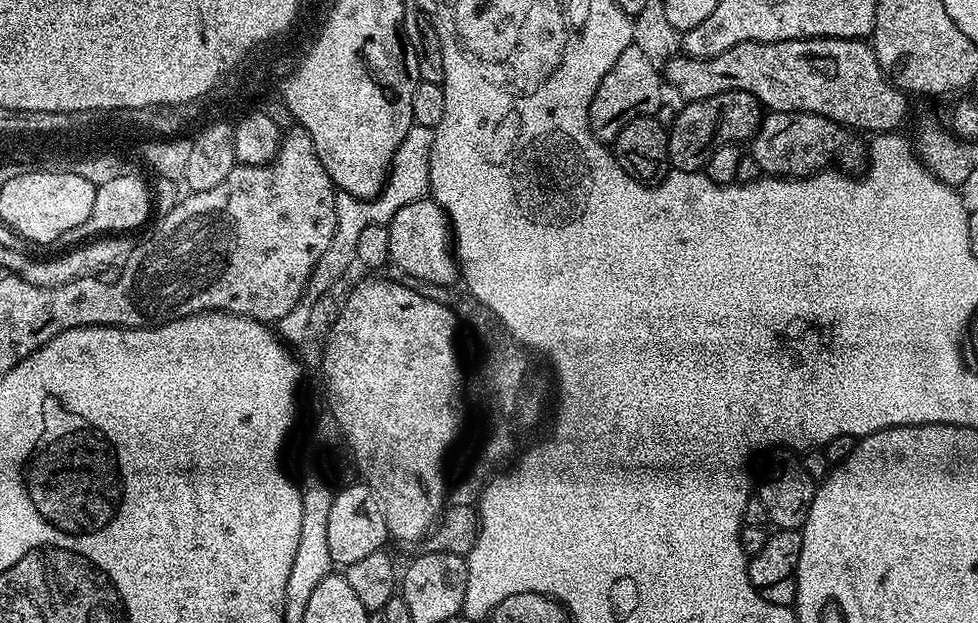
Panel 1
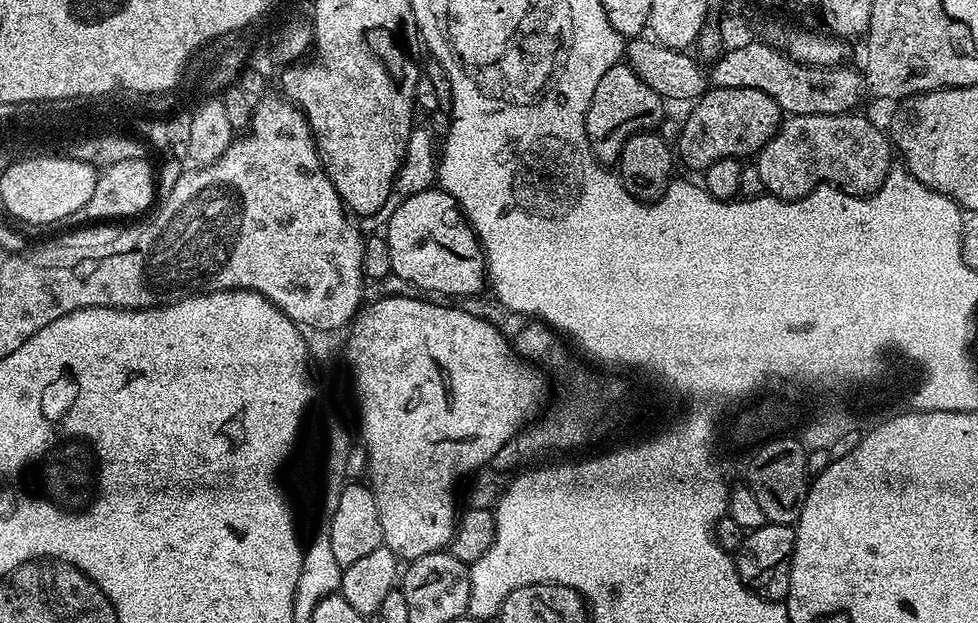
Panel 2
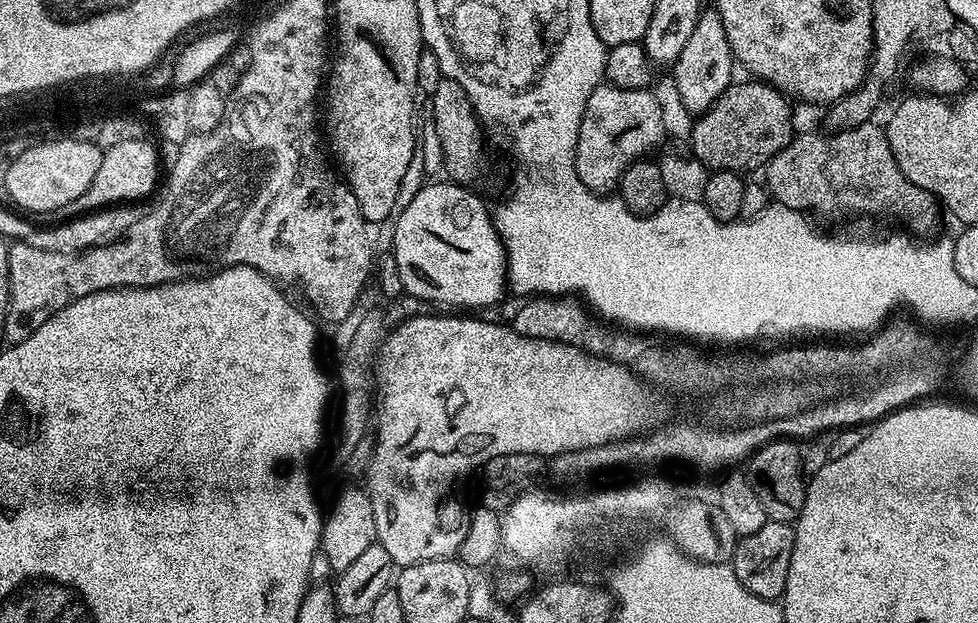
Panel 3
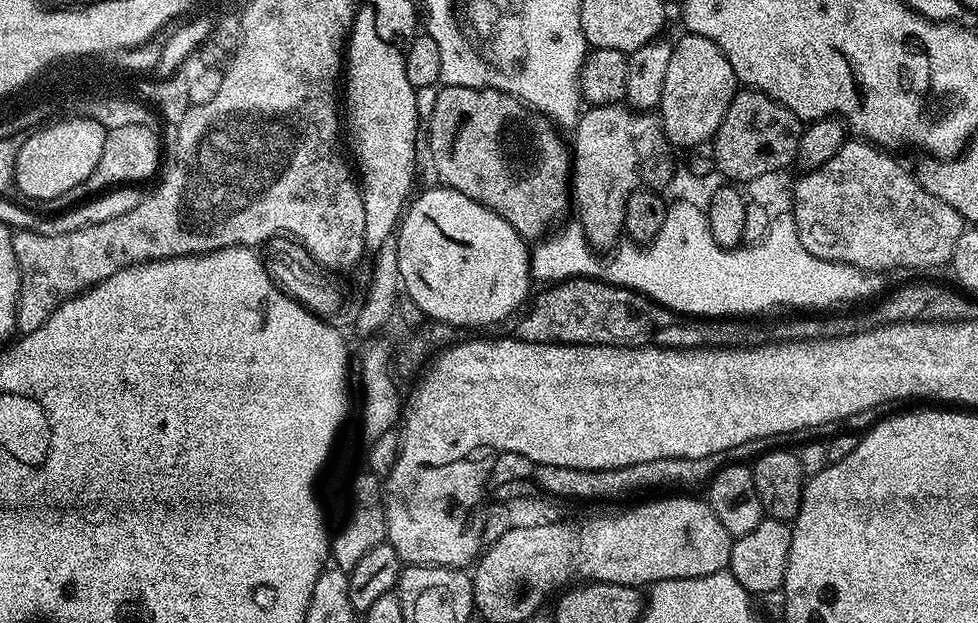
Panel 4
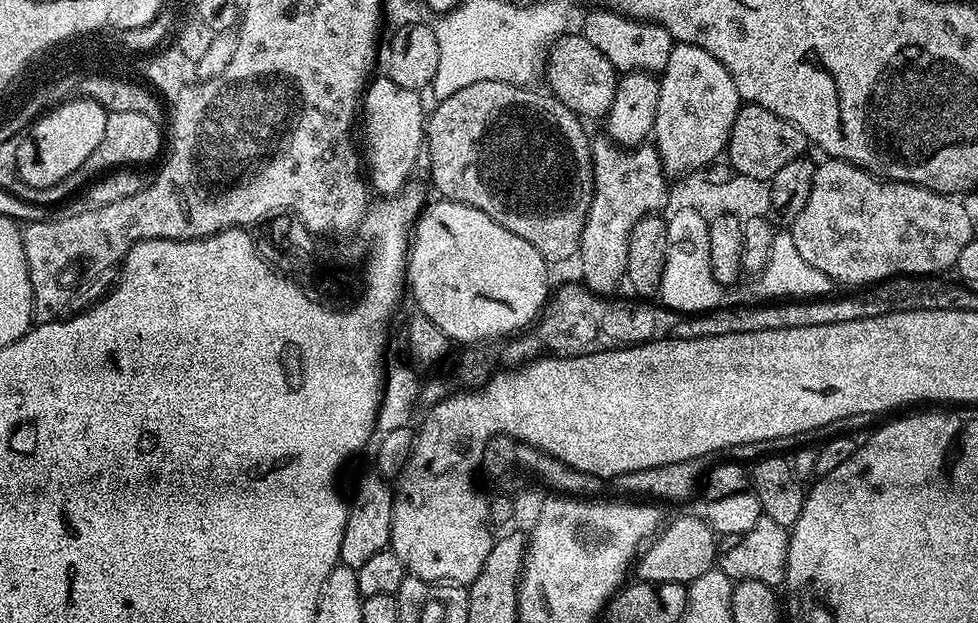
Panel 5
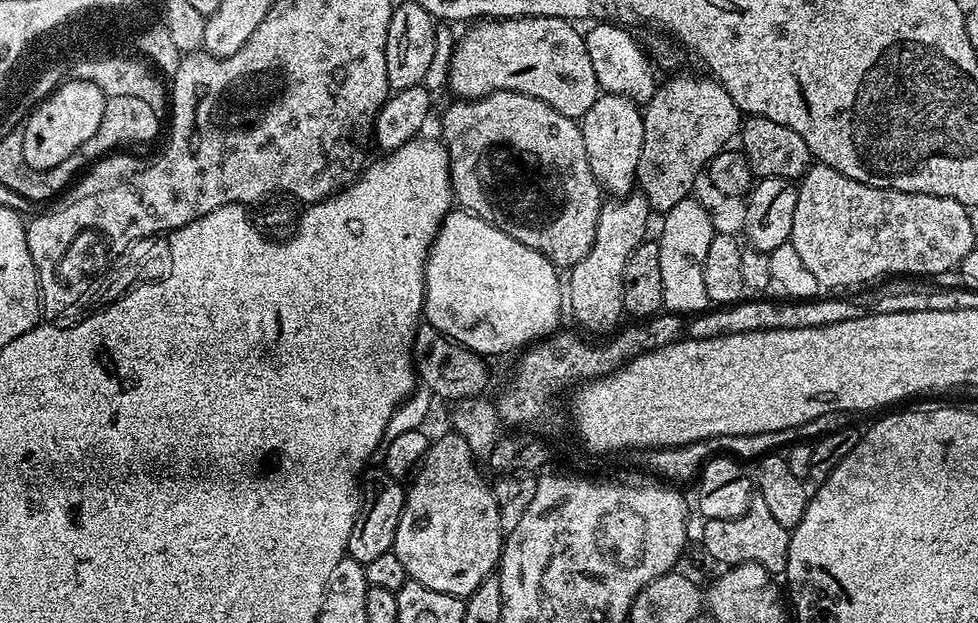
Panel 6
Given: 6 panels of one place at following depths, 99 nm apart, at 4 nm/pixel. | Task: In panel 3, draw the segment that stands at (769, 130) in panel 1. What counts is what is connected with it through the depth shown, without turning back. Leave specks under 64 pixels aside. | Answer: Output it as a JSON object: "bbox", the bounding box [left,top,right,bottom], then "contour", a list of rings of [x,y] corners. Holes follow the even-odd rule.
{"bbox":[763,123,938,233],"contour":[[[879,123],[859,124],[841,132],[819,131],[797,131],[791,142],[773,160],[769,160],[763,169],[763,183],[775,203],[785,204],[787,208],[796,208],[805,214],[821,212],[824,216],[901,216],[913,228],[913,233],[935,230],[936,208],[938,212],[936,197],[914,186],[914,182],[910,182],[906,174],[898,170],[898,162],[894,162],[888,135]]]}

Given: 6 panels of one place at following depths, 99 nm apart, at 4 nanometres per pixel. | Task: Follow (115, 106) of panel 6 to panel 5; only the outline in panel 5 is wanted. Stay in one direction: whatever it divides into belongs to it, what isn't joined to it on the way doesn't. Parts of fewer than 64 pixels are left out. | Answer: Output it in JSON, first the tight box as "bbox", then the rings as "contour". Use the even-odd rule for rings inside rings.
{"bbox":[14,110,162,206],"contour":[[[127,110],[110,112],[106,118],[106,134],[102,134],[102,142],[98,142],[98,147],[74,174],[62,178],[54,186],[45,188],[31,188],[29,184],[18,183],[14,189],[16,195],[24,192],[22,199],[30,201],[32,204],[43,204],[53,206],[60,204],[67,196],[75,197],[89,182],[109,173],[113,168],[127,168],[129,166],[144,166],[147,160],[152,160],[156,155],[159,157],[162,152],[162,128],[154,118],[146,118],[146,114],[138,114]]]}

